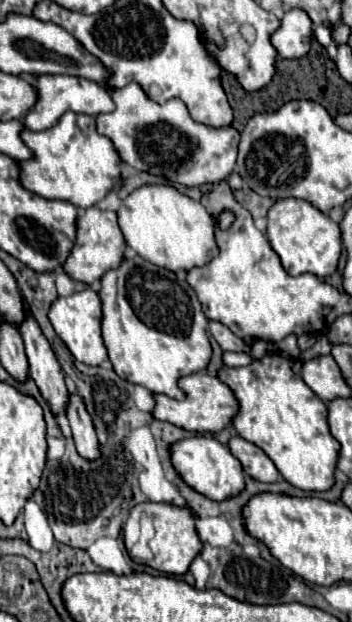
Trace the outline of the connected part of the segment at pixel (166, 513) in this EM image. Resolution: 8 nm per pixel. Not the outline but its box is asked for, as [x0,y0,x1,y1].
[125,503,203,575]

